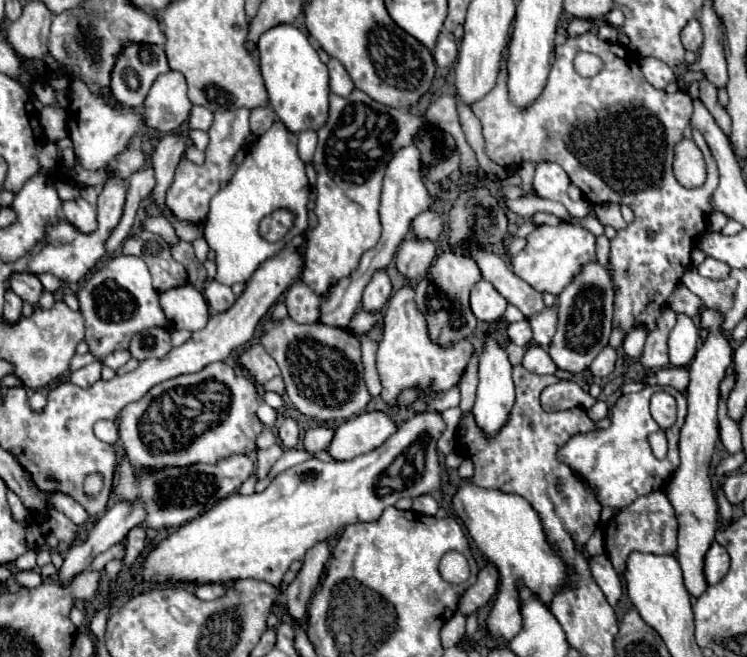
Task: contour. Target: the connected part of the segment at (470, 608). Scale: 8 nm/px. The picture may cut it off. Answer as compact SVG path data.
M486 565L484 569L480 569L476 583L472 587L468 587L466 593L462 595L460 605L458 605L458 613L470 615L476 609L480 609L484 603L488 603L490 597L498 589L498 577L500 577L500 573L498 573L496 565Z

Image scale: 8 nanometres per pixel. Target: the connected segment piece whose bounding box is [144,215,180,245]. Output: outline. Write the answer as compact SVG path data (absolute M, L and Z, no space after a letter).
M162 215L146 219L146 221L144 221L144 229L152 231L152 233L160 233L160 235L162 235L162 239L164 239L168 245L176 245L176 243L180 243L180 239L178 239L178 235L176 235L174 227L172 227L172 225L170 225L170 221L168 221L168 219L164 219Z

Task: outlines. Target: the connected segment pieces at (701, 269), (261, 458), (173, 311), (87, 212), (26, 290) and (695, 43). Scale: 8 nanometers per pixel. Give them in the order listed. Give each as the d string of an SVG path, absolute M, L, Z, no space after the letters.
M706 257L700 265L698 265L698 273L702 277L708 277L708 279L726 279L728 273L730 273L730 267L724 263L724 261L718 261L714 257Z
M278 443L268 447L268 449L258 449L258 453L256 453L256 463L258 463L256 477L264 479L268 475L268 471L270 471L270 467L282 457L282 453L284 453L284 449Z
M190 283L160 293L160 305L172 325L178 329L198 331L208 323L208 303L202 291Z
M82 197L74 201L64 201L62 215L70 225L74 225L82 233L94 233L98 227L96 209L90 203L86 203Z
M14 273L10 277L10 289L26 303L30 303L32 307L38 305L38 299L44 291L40 279L36 275L28 275L28 273Z
M690 19L686 23L686 27L682 29L682 45L688 51L698 51L702 45L702 27L698 23L698 19Z

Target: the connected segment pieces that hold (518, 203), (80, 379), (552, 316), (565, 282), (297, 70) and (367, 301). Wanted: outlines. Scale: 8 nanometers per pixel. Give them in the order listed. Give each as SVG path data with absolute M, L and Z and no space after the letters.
M520 197L520 199L506 199L504 207L530 219L534 213L542 211L542 213L552 213L556 217L570 217L566 207L562 203L550 201L550 199L540 199L540 197Z
M94 361L94 363L90 363L90 365L86 365L86 367L78 369L78 371L74 371L70 375L70 381L74 385L78 385L78 387L90 387L92 383L96 383L100 379L100 371L102 371L102 363Z
M556 305L548 307L548 309L542 309L540 313L530 315L528 323L532 325L532 331L534 331L534 343L538 343L540 347L548 349L548 343L550 343L552 335L556 333L556 323L558 323Z
M540 225L526 237L526 247L512 259L514 273L540 293L560 295L586 263L596 261L596 237L584 227Z
M290 23L276 25L258 39L262 77L268 89L270 105L292 133L320 129L328 119L328 69L320 61L316 49L310 45L306 33Z
M386 271L374 273L372 281L366 285L362 295L362 311L368 311L368 313L382 311L390 295L392 295L392 285Z

